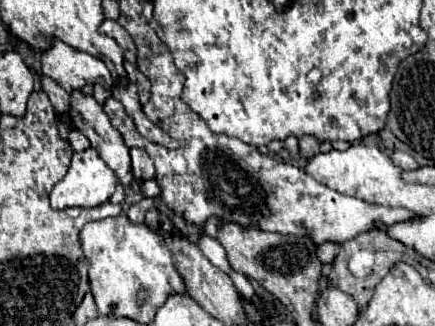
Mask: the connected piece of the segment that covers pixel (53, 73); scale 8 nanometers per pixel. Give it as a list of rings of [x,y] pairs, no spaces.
[[[54,42],[50,50],[42,52],[42,72],[66,92],[80,90],[84,84],[102,84],[104,88],[112,84],[112,76],[100,58],[74,50],[64,42]]]

